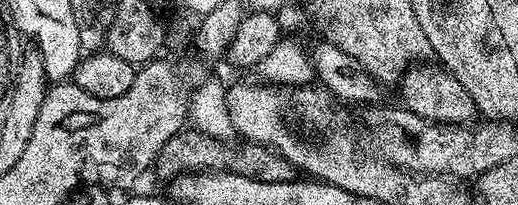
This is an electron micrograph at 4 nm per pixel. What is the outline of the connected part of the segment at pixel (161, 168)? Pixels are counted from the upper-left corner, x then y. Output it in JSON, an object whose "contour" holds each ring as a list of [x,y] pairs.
{"contour":[[[194,127],[184,128],[182,133],[173,135],[173,139],[169,139],[165,147],[161,147],[161,151],[155,157],[153,173],[164,179],[180,177],[183,173],[210,171],[212,173],[236,173],[265,183],[285,183],[296,180],[295,165],[289,163],[289,159],[285,159],[271,146],[254,143],[239,143],[239,146],[233,144],[200,133]]]}

